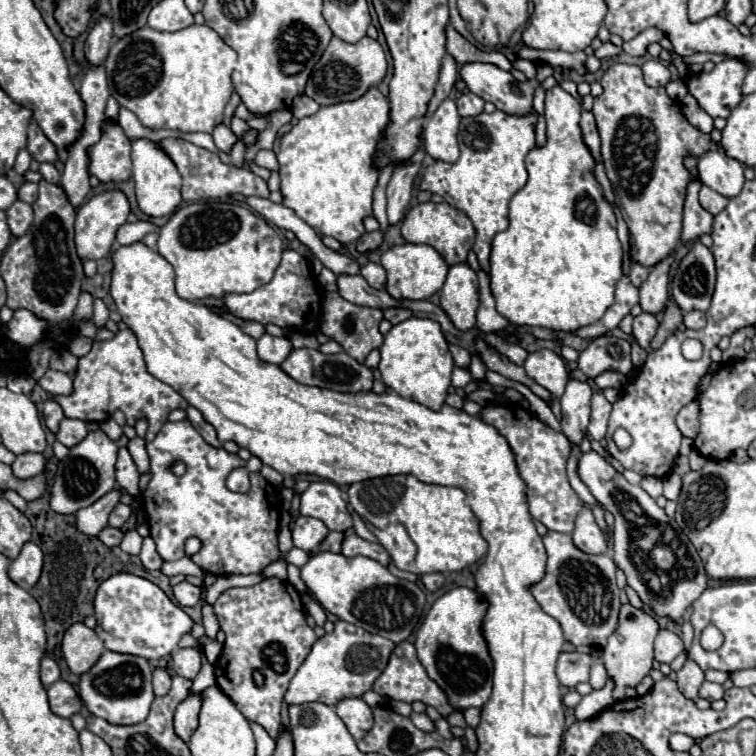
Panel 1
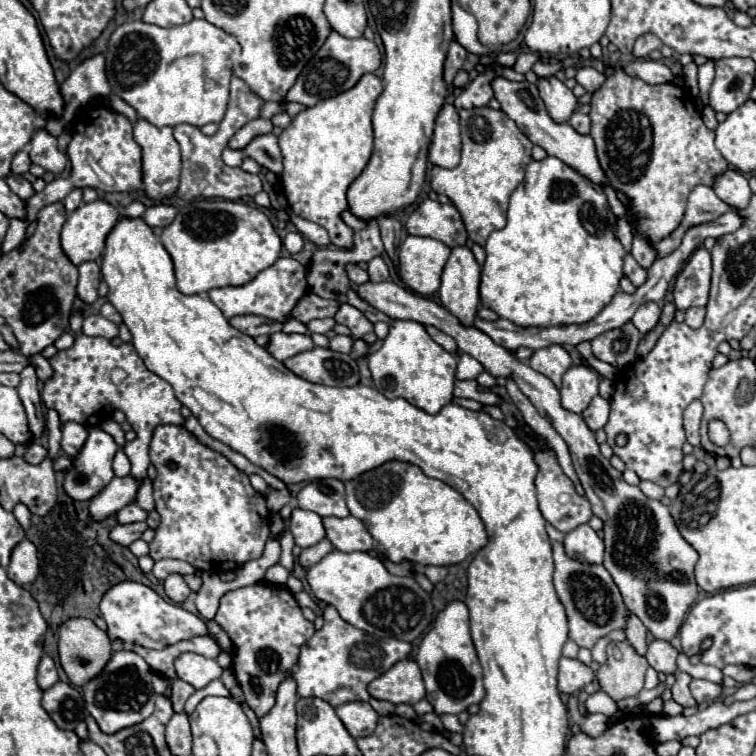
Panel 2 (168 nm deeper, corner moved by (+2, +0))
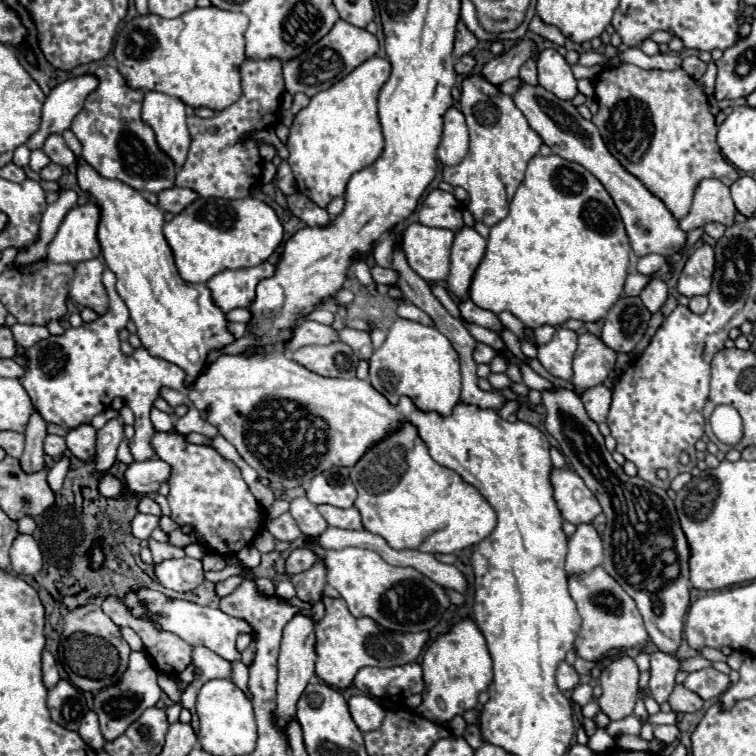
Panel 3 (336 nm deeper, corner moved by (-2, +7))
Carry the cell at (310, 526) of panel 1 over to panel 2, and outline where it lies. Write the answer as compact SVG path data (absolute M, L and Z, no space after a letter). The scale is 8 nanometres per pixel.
M304 509L292 511L290 531L294 535L296 545L300 545L302 549L316 545L326 535L324 525L322 525L322 517L312 513L312 511L304 511Z

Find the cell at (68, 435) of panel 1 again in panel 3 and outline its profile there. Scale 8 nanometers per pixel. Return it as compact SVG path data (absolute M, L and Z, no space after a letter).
M90 424L78 426L70 430L70 434L66 436L66 444L76 458L90 460L96 454L96 430Z

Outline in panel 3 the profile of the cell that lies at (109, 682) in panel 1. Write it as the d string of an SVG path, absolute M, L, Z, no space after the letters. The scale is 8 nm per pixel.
M132 652L128 670L124 672L122 680L112 688L106 688L106 690L94 694L94 712L100 718L100 728L102 728L102 734L106 740L116 740L118 736L122 736L126 732L126 728L134 720L138 720L146 708L152 708L158 702L162 690L156 682L156 676L158 676L158 672L154 672L154 666L152 666L148 654Z

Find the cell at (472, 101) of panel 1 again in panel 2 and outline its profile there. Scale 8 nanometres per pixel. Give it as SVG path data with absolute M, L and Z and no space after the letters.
M492 71L474 75L474 79L464 87L464 91L454 99L456 109L474 109L474 107L486 107L488 101L494 97L490 81L496 77Z

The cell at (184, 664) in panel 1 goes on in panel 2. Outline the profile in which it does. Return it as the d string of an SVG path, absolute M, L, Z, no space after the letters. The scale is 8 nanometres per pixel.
M182 653L176 659L174 667L176 667L178 679L194 685L196 689L202 689L210 681L218 679L224 671L216 659L206 659L206 657L196 655L196 653Z

